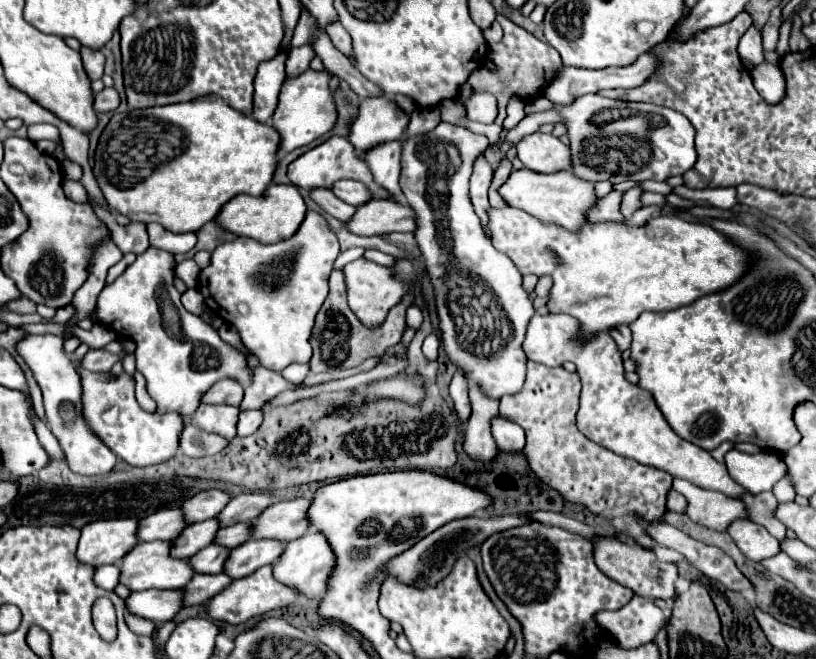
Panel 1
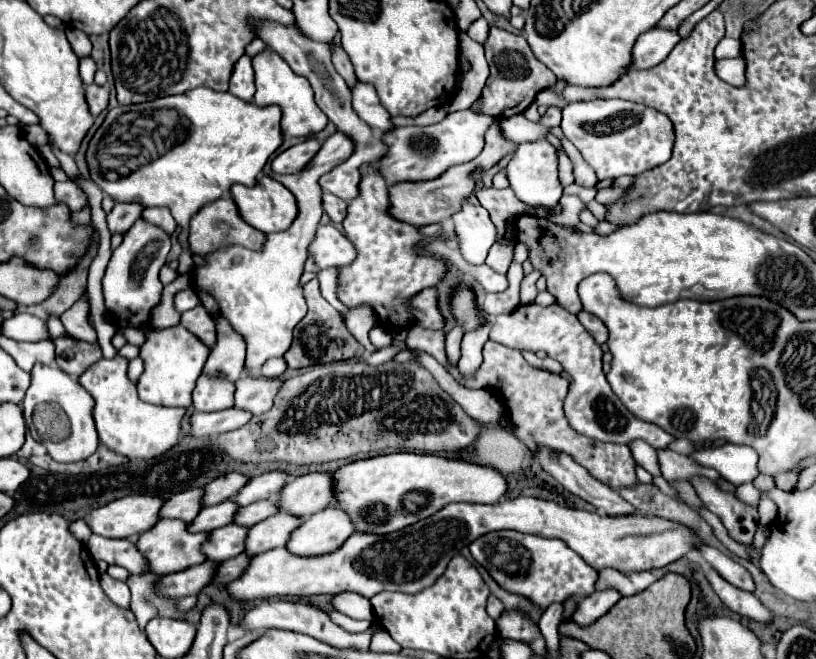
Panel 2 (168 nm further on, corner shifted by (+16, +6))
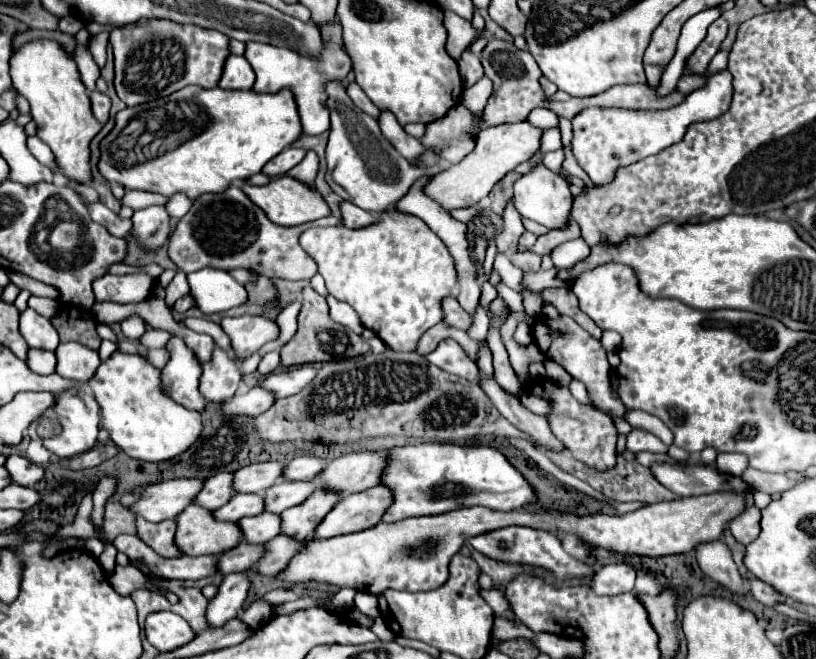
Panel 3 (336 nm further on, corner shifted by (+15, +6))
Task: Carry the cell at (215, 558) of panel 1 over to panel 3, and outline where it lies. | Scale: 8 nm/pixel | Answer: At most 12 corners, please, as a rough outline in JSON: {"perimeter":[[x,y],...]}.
{"perimeter":[[259,513],[237,521],[243,541],[259,545],[279,531],[279,515]]}

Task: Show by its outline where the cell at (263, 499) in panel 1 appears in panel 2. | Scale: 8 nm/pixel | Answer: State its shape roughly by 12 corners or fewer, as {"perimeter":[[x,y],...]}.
{"perimeter":[[284,471],[254,477],[232,499],[250,505],[278,497],[290,479]]}

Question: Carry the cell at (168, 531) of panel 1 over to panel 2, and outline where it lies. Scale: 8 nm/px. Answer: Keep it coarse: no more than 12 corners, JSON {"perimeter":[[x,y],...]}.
{"perimeter":[[188,489],[168,499],[162,519],[190,523],[204,507],[204,489]]}

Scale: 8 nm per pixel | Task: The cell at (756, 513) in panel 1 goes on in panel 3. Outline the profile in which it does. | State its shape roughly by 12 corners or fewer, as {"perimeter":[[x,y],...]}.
{"perimeter":[[633,429],[627,437],[629,451],[667,453],[651,433]]}

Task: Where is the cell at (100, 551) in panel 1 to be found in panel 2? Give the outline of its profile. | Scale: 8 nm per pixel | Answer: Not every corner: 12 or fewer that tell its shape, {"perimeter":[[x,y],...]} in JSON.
{"perimeter":[[128,495],[94,509],[96,535],[126,539],[152,529],[164,499]]}

